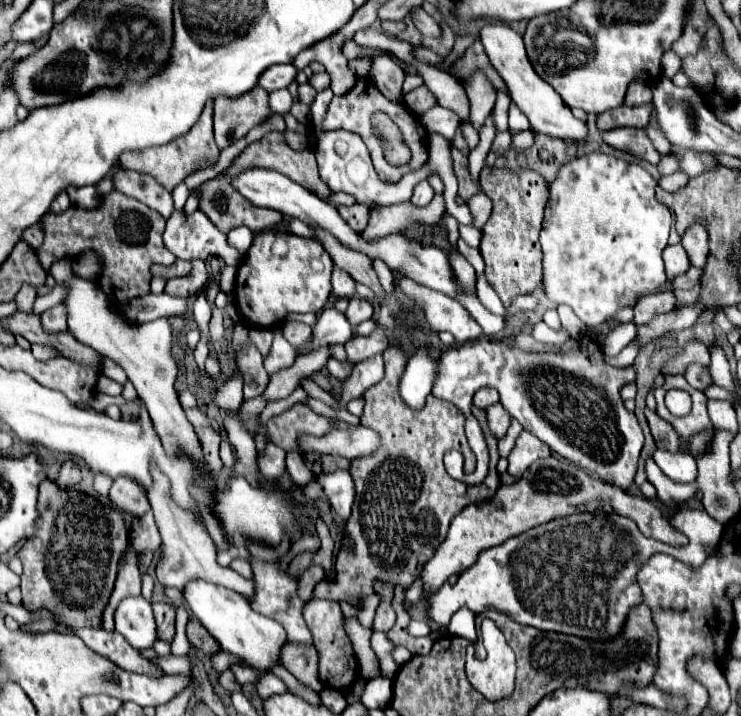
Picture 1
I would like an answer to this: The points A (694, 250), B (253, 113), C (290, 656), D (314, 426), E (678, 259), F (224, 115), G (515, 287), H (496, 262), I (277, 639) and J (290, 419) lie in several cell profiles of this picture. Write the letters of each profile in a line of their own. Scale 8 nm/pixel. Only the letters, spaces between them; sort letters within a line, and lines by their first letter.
A
B F
C
D J
E
G H
I

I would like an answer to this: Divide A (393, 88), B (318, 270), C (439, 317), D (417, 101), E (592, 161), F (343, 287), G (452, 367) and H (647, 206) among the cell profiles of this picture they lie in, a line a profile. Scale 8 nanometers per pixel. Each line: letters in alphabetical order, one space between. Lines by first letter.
A
B
C
D
E H
F
G

